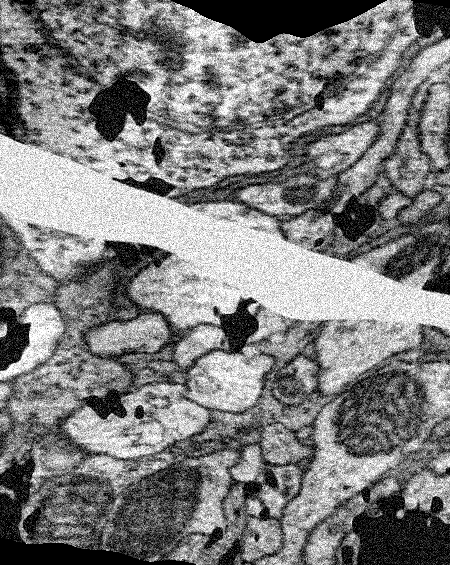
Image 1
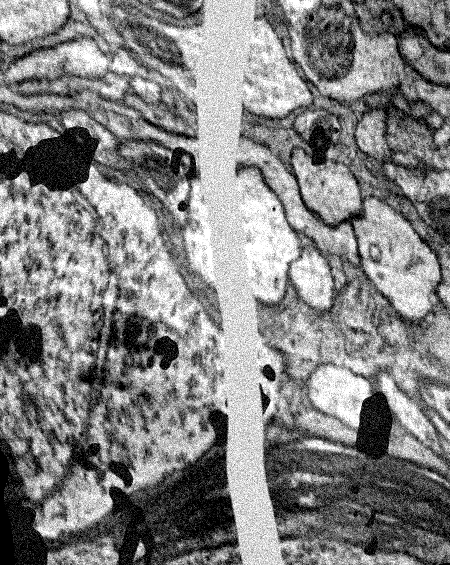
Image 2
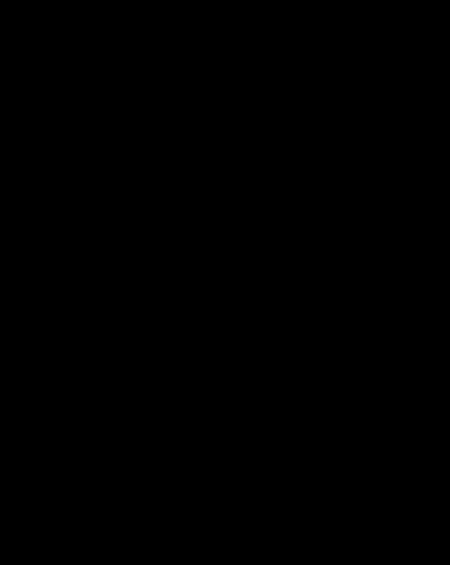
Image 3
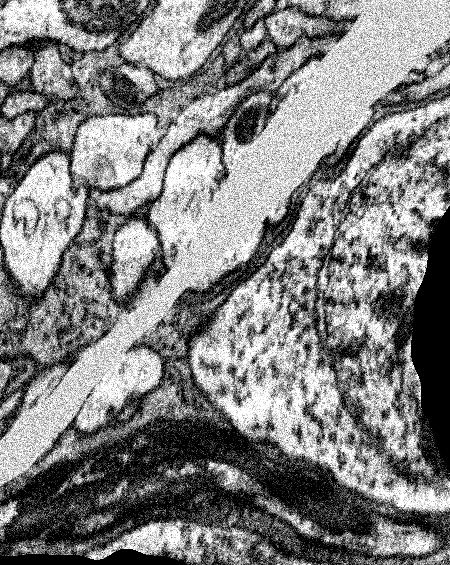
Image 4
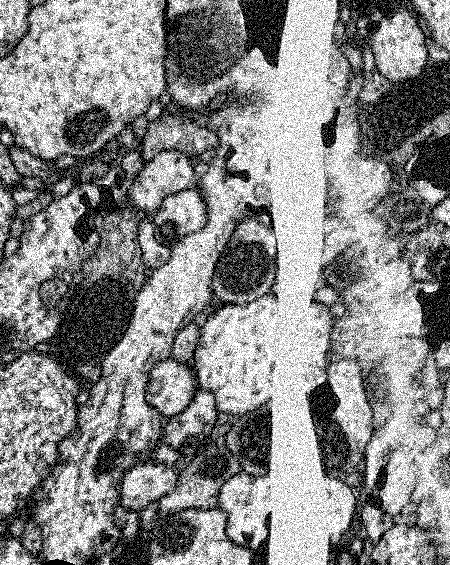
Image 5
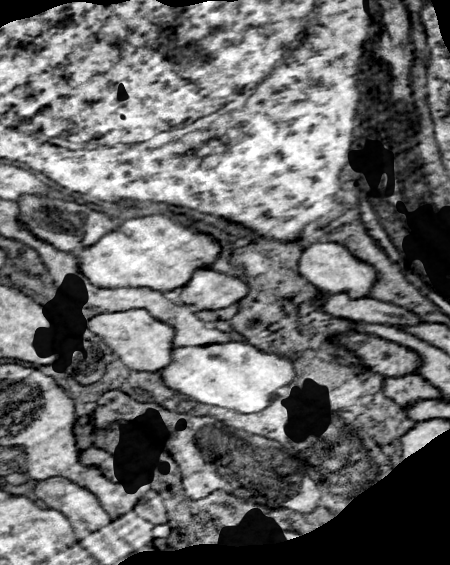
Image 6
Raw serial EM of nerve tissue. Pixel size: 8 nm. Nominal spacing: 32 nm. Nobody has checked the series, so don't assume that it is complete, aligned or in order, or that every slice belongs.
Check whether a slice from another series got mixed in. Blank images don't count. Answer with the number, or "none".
5

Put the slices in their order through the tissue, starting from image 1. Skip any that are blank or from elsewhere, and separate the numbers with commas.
1, 4, 2, 6

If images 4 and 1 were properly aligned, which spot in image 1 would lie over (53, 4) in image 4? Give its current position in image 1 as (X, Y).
(353, 453)

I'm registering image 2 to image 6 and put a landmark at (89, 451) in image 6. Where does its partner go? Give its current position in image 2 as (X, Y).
(394, 94)

